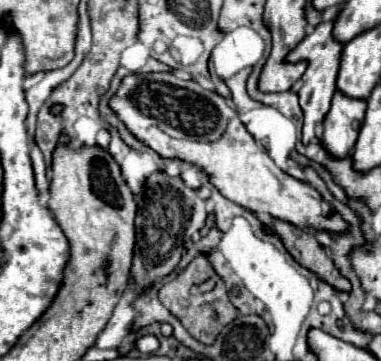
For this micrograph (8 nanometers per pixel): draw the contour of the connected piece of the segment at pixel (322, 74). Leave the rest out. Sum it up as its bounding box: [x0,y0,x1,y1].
[286,22,342,144]

